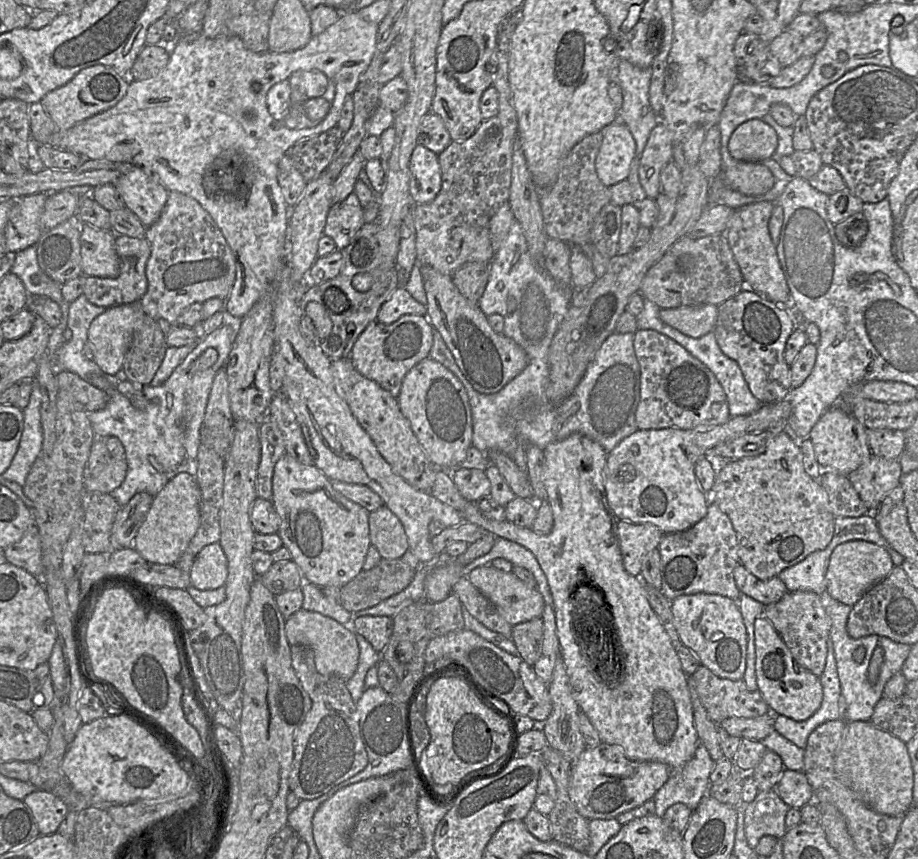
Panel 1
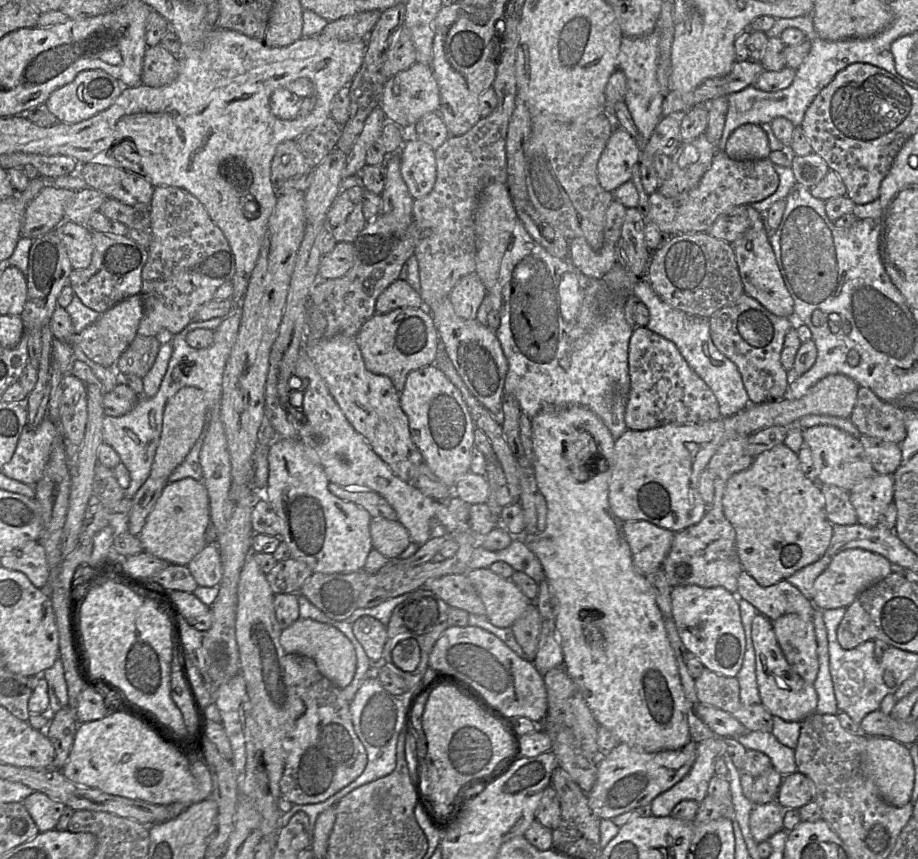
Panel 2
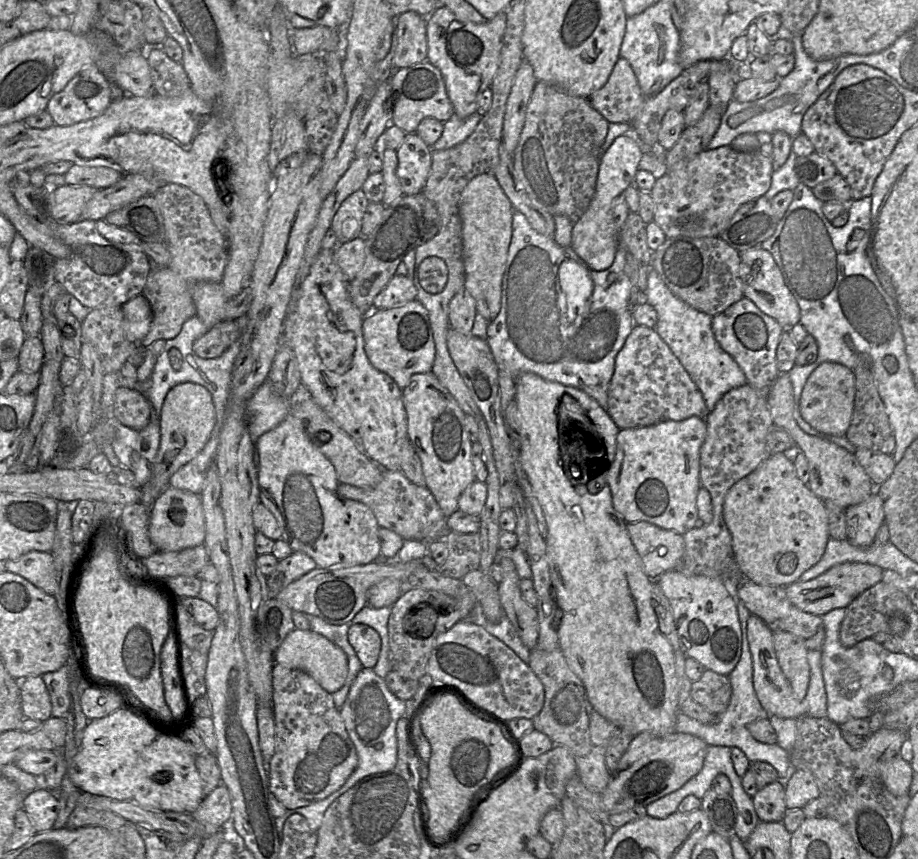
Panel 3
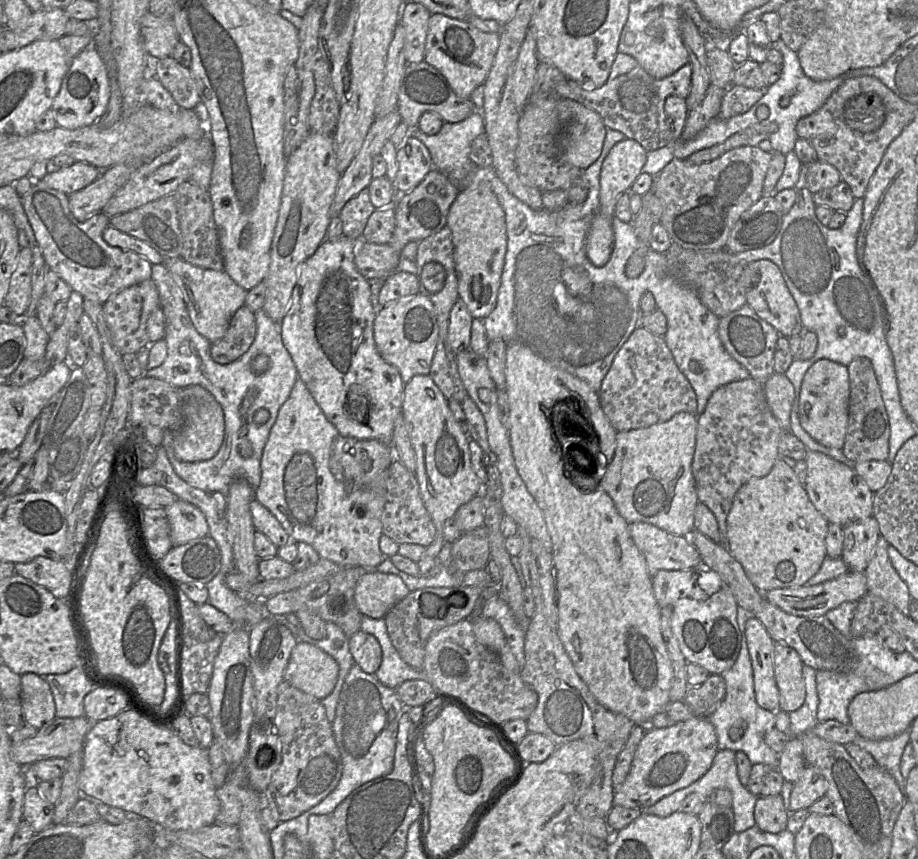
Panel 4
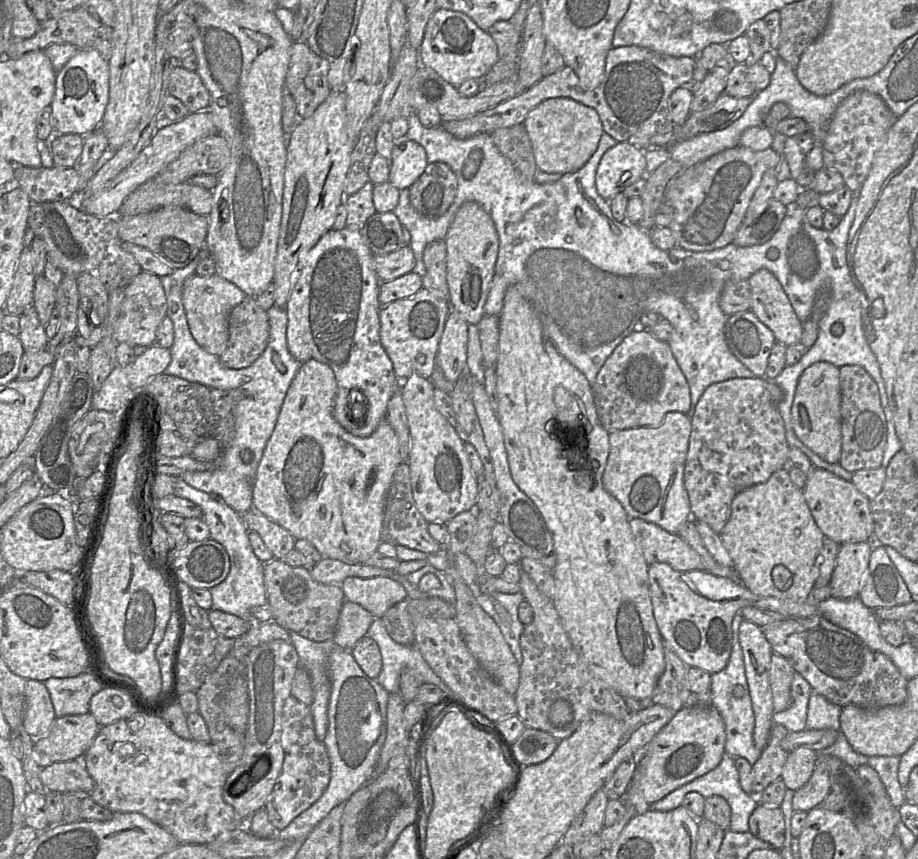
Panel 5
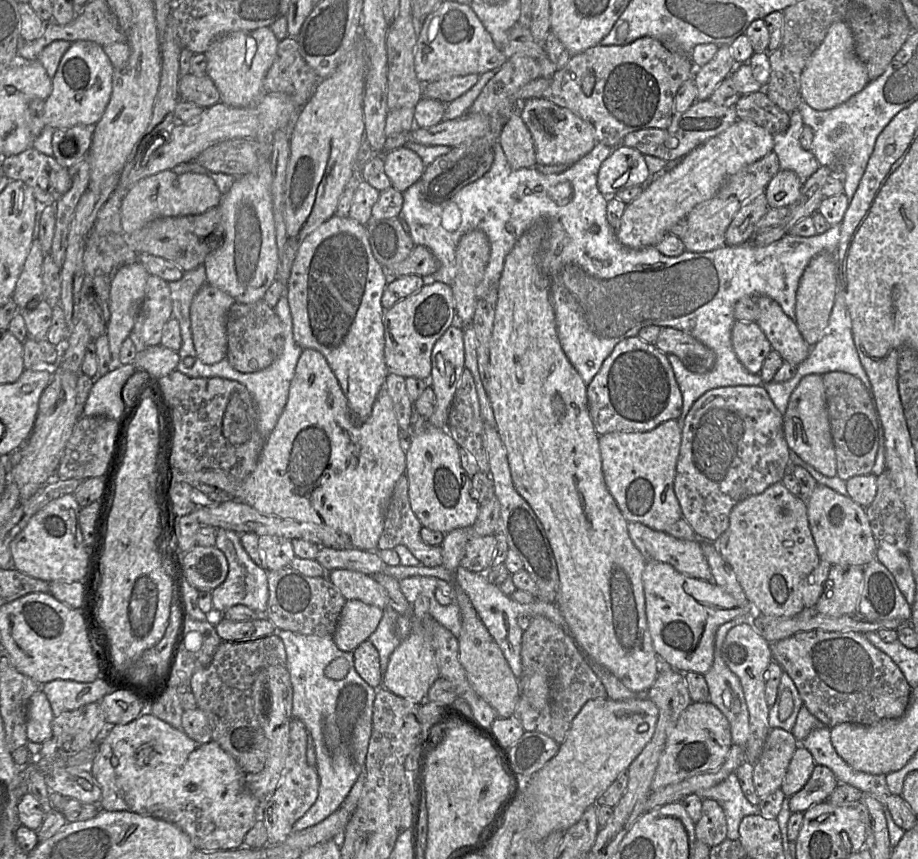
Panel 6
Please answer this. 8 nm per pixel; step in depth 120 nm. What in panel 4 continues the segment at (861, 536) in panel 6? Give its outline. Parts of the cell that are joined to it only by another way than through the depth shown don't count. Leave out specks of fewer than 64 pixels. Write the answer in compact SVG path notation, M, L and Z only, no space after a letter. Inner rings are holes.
M809 451L805 458L807 480L804 485L814 507L828 523L844 527L846 524L873 516L873 495L864 480L845 464L816 451Z

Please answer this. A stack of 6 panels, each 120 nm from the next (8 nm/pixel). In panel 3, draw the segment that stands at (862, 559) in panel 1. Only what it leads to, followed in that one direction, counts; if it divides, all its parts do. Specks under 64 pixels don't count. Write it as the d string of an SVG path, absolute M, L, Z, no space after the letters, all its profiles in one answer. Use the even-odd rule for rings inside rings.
M842 563L831 567L818 577L806 581L796 581L785 586L789 601L800 610L823 616L836 608L846 608L865 590L882 581L883 569L879 566L864 563Z

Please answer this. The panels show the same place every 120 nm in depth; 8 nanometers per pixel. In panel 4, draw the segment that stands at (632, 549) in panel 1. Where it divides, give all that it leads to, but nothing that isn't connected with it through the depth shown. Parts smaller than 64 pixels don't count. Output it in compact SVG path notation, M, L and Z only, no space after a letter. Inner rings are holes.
M647 522L628 524L630 536L645 557L651 577L661 569L681 570L702 565L689 538L667 532Z

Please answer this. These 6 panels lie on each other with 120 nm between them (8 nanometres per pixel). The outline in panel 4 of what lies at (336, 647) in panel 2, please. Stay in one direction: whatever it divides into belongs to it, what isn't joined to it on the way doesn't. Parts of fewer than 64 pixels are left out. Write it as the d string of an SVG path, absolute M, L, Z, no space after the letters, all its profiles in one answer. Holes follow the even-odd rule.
M297 642L291 651L284 680L318 700L334 689L339 673L338 663L320 648Z

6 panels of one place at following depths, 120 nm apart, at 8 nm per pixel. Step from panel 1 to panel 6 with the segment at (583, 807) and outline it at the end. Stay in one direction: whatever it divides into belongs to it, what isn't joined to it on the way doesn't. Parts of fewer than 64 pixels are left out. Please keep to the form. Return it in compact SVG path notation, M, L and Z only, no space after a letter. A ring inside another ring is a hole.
M692 702L679 716L669 735L651 784L651 792L695 775L715 771L725 761L731 746L730 725L720 710L708 702Z

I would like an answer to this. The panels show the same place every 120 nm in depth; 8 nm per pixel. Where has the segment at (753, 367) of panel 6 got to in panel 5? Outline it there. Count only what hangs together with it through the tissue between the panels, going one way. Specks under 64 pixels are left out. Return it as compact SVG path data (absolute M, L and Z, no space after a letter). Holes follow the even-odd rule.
M749 309L727 317L725 339L731 353L758 378L765 377L776 340L772 331Z

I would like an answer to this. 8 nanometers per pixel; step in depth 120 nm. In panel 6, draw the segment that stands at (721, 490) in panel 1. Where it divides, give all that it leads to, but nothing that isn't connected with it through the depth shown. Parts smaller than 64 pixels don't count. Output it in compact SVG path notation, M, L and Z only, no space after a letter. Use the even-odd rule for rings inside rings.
M782 482L774 483L764 492L734 505L727 529L713 542L735 573L755 613L792 618L805 608L802 585L820 562L808 522L806 501L790 493Z

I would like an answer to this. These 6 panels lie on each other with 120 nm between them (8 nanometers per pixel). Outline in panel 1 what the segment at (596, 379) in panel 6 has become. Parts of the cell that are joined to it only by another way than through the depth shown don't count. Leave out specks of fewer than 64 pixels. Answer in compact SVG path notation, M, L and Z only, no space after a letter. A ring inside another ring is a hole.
M638 329L634 333L634 351L641 375L640 401L635 413L638 429L712 428L731 418L726 394L714 373L679 343L655 330Z

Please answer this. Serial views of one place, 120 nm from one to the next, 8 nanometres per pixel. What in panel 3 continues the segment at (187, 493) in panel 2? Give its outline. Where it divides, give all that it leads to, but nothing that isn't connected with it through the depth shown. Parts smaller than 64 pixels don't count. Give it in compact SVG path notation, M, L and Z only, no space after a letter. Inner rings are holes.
M168 486L150 508L148 535L158 552L174 552L204 544L205 520L201 497Z

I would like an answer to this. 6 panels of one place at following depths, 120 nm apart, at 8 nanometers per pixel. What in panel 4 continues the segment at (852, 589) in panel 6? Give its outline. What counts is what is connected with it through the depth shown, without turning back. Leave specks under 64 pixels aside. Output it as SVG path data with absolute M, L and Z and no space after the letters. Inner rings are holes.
M873 516L846 524L843 527L841 558L849 572L864 572L874 547L880 538L880 530Z

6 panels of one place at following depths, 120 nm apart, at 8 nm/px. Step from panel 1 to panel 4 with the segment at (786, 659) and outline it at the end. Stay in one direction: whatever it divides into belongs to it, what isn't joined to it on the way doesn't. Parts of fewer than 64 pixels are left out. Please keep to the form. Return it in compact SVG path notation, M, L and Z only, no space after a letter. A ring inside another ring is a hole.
M753 615L745 623L745 636L753 670L757 704L768 711L779 709L779 690L774 676L774 641Z

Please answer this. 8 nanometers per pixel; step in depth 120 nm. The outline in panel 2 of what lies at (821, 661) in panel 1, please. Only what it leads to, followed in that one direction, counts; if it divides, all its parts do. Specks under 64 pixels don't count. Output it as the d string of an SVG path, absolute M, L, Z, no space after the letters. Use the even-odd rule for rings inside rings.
M785 614L772 621L777 642L791 668L813 684L819 670L817 642L812 620Z

